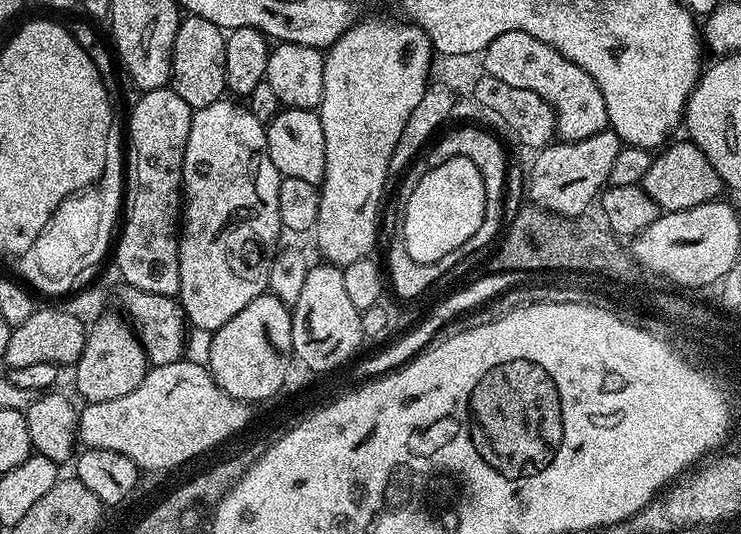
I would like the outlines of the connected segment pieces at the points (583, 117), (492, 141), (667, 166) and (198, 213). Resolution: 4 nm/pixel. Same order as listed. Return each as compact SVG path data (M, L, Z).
M510 30L506 34L498 34L494 42L482 54L484 60L483 71L487 75L498 78L498 82L506 82L506 86L518 86L522 90L534 90L556 112L556 136L561 141L585 140L594 134L605 131L608 128L608 115L606 114L606 102L602 98L602 90L598 90L598 82L582 66L570 62L558 50L538 42L530 34L522 30Z
M456 128L453 132L447 132L448 131L445 131L443 135L419 157L418 162L413 162L408 165L406 170L412 174L412 180L402 180L408 185L408 188L404 188L404 196L414 194L414 186L418 186L418 182L422 178L422 174L425 170L433 168L434 166L442 166L442 162L450 162L450 158L465 156L474 162L474 166L478 166L478 174L482 174L482 182L486 186L486 210L482 218L482 226L478 226L477 232L474 233L474 238L466 238L466 242L458 250L446 254L446 258L442 258L438 262L428 264L428 281L432 283L433 286L439 285L440 279L442 279L455 264L462 263L464 256L472 256L475 252L482 251L493 239L492 244L493 241L501 235L502 225L506 220L506 216L504 218L504 183L508 180L508 156L504 153L503 146L500 145L501 137L499 135L496 135L497 137L491 136L484 128Z
M687 138L671 144L659 154L653 155L652 165L650 170L646 170L642 185L646 194L650 194L650 198L654 198L654 202L664 212L690 210L717 199L725 191L725 186L718 178L718 170L710 166L710 158L706 158L706 154L702 154L702 150L698 150L698 146Z
M221 98L210 106L193 111L184 159L178 297L191 327L217 332L238 314L238 310L242 310L242 306L250 306L254 298L268 292L270 262L274 262L281 243L282 225L278 214L281 179L280 171L274 162L270 162L266 124L259 121L248 106Z

